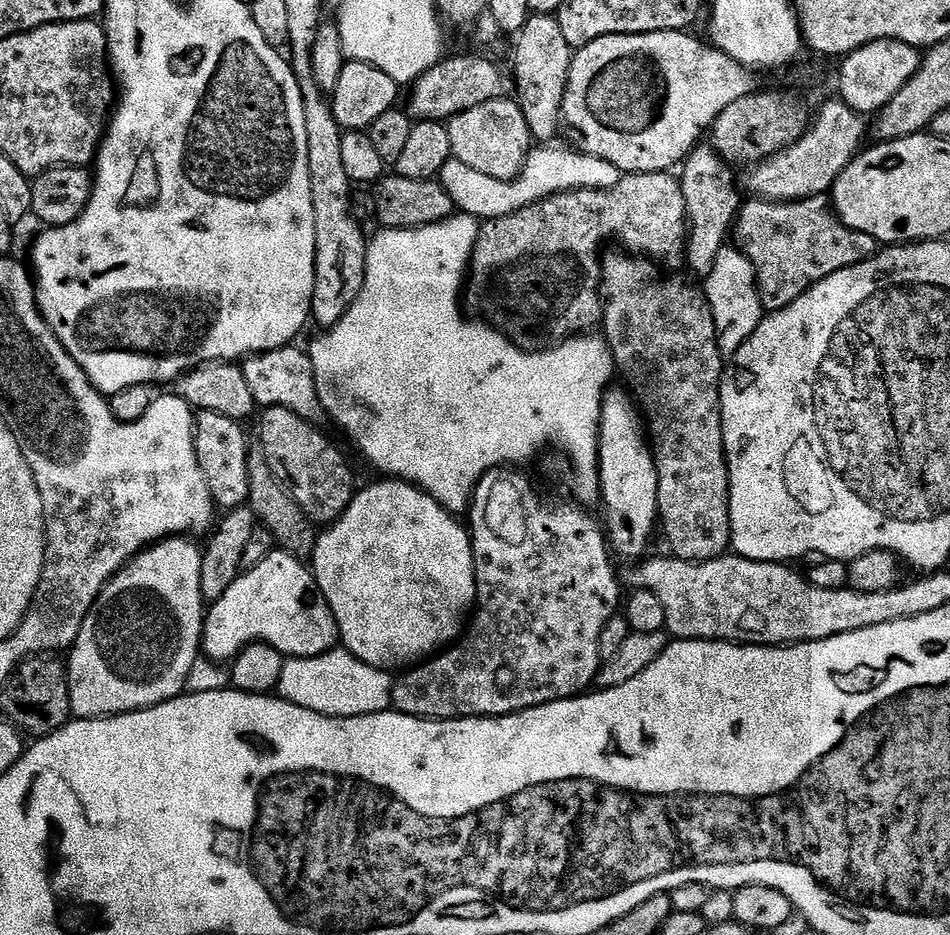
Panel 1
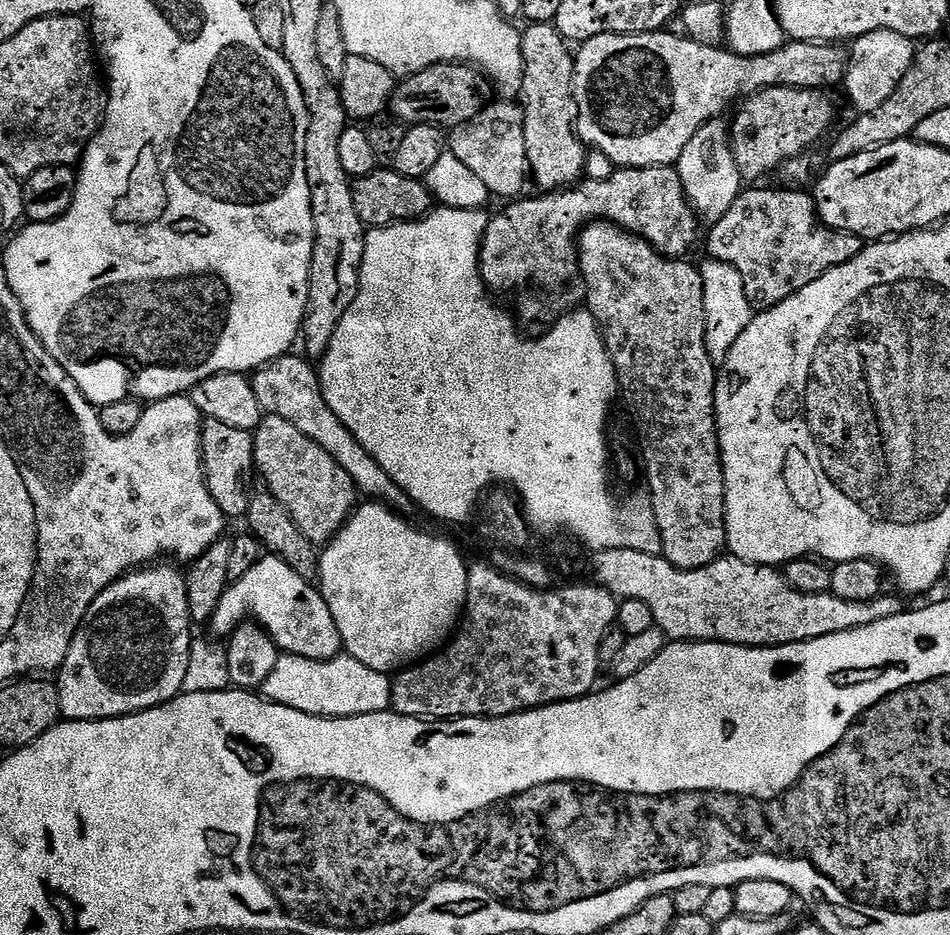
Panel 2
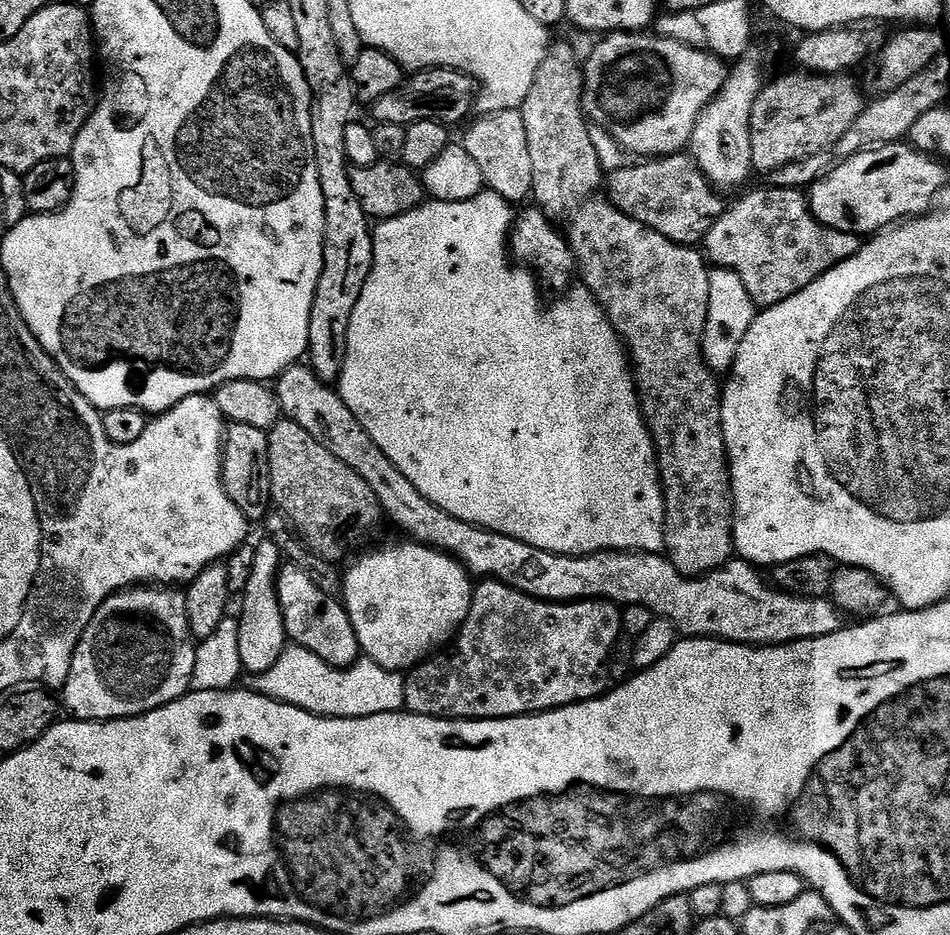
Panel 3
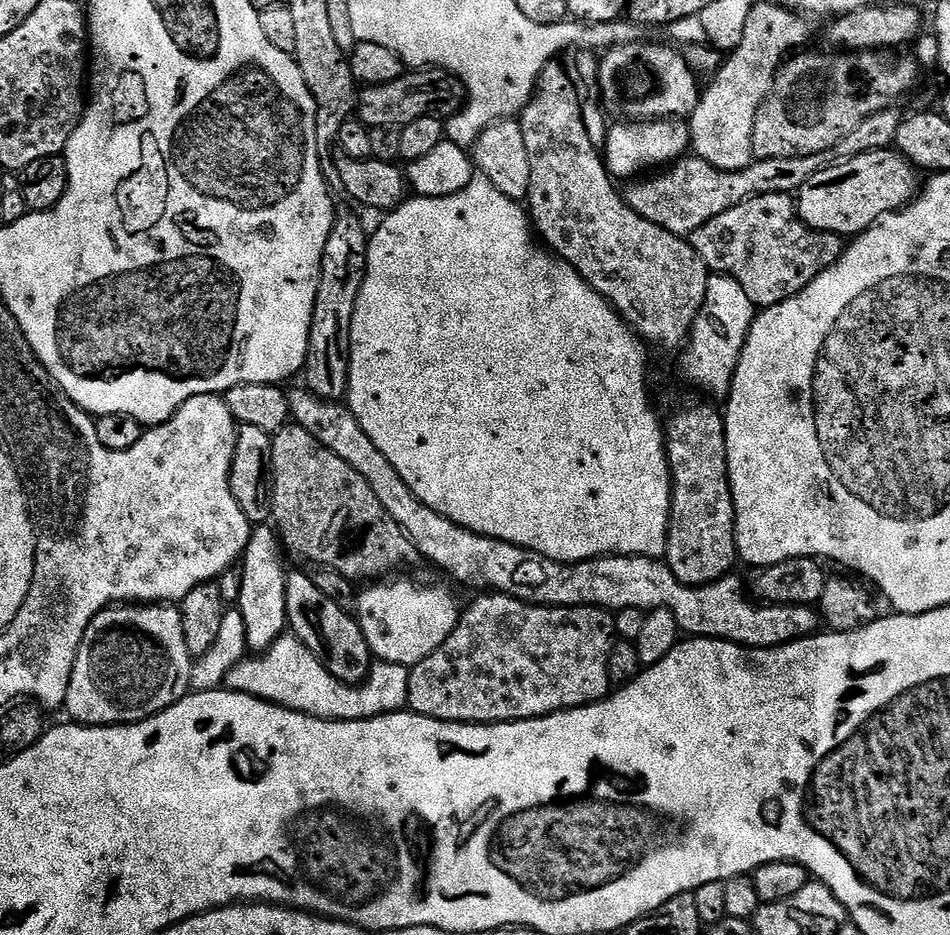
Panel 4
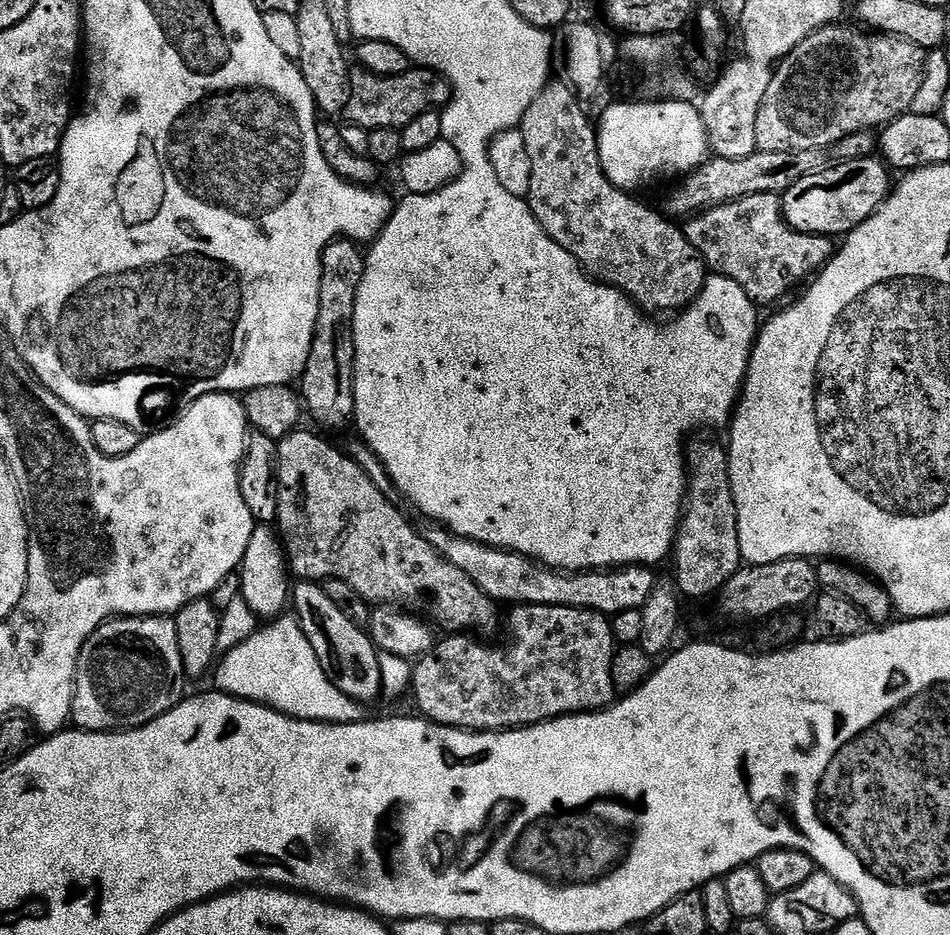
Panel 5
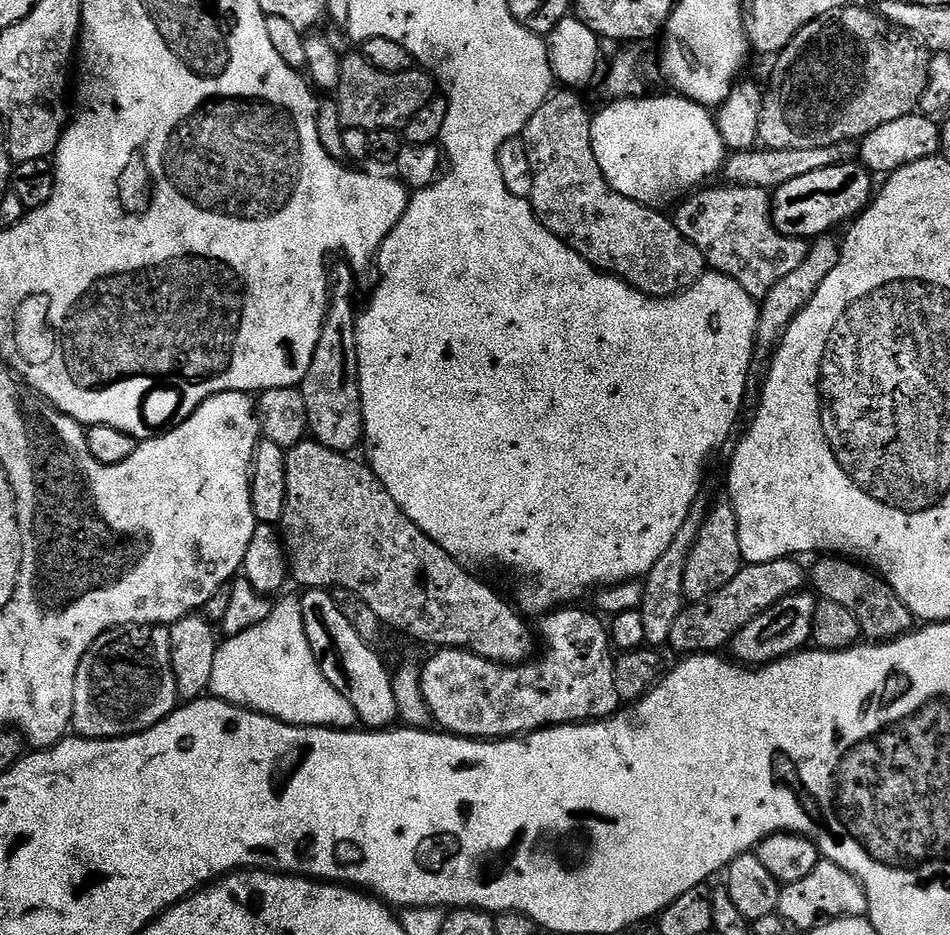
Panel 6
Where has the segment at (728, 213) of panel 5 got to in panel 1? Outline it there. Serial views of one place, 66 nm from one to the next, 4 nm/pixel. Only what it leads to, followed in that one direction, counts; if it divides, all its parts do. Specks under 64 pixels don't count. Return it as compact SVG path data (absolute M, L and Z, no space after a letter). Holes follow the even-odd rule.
M827 195L805 200L745 199L736 213L734 240L735 236L735 247L752 264L765 313L790 306L830 274L866 262L878 251L870 234L843 224Z

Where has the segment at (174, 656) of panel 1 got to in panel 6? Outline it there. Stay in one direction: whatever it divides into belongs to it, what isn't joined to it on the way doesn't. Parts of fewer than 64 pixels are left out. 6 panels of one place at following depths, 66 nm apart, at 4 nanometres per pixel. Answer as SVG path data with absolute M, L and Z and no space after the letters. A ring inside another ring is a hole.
M129 624L126 628L111 628L106 634L102 634L90 646L90 650L82 658L78 666L78 678L74 682L74 714L72 715L72 728L75 735L84 737L85 740L117 740L123 736L133 736L153 728L158 722L162 722L167 716L176 711L178 707L178 693L176 679L170 662L170 634L168 628L158 624Z

